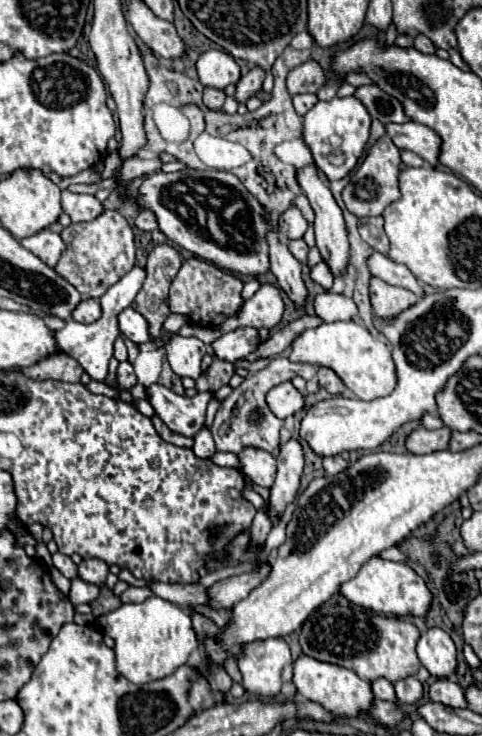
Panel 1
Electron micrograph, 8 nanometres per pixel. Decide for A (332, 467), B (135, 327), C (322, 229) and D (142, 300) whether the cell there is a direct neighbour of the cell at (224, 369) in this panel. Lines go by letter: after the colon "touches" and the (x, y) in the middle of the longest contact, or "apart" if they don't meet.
A: apart
B: apart
C: apart
D: apart

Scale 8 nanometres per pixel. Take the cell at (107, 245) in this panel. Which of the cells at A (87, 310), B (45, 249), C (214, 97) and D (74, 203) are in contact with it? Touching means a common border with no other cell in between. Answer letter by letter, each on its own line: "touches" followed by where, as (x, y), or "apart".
A: touches (92, 297)
B: touches (62, 249)
C: apart
D: touches (89, 220)

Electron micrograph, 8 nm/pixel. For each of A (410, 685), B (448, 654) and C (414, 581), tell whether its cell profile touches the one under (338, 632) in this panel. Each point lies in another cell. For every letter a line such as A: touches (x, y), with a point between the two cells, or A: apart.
A: touches (403, 678)
B: touches (416, 649)
C: touches (372, 610)

